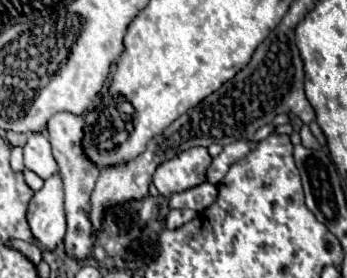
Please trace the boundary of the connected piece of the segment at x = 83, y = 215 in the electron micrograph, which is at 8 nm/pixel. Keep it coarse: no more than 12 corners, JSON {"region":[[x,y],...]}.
{"region":[[61,111],[47,125],[65,185],[65,251],[93,247],[89,195],[99,177],[83,155],[83,117]]}

